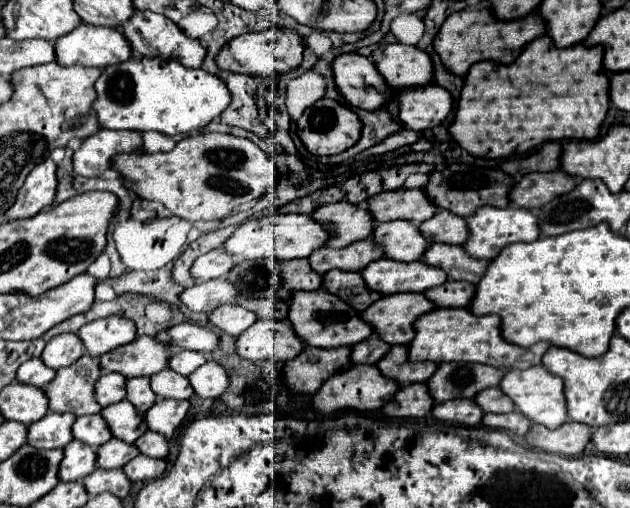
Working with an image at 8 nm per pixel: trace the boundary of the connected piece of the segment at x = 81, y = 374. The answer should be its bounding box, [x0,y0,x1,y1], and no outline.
[44,354,100,416]

